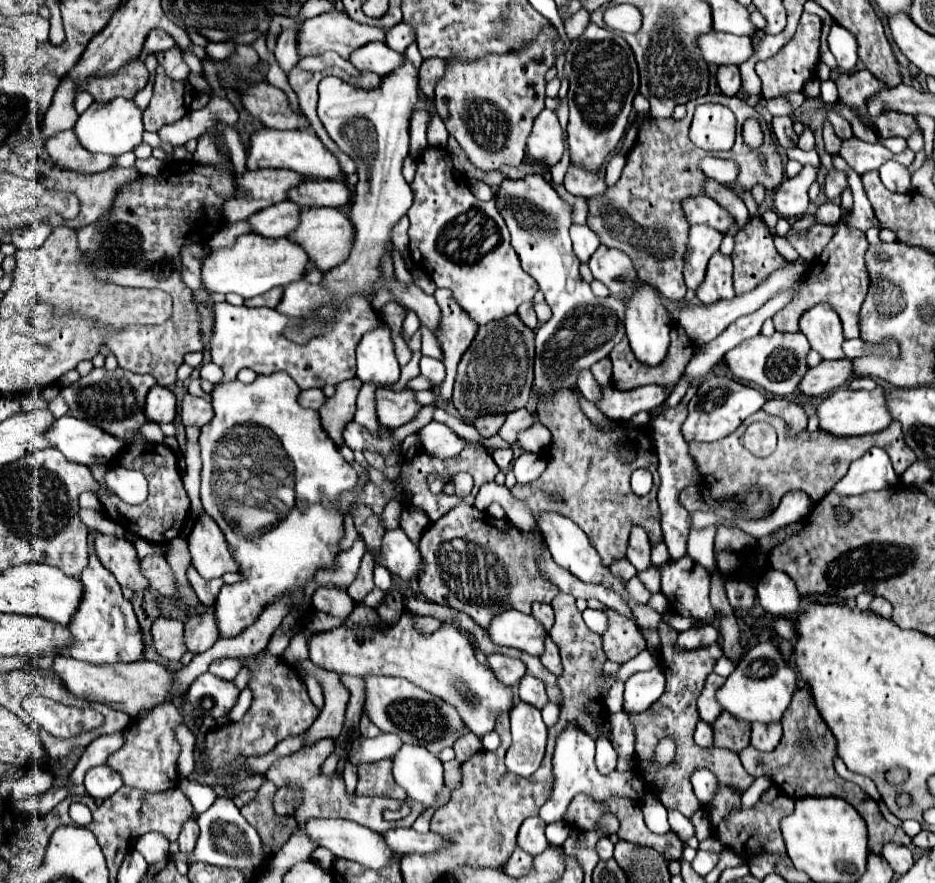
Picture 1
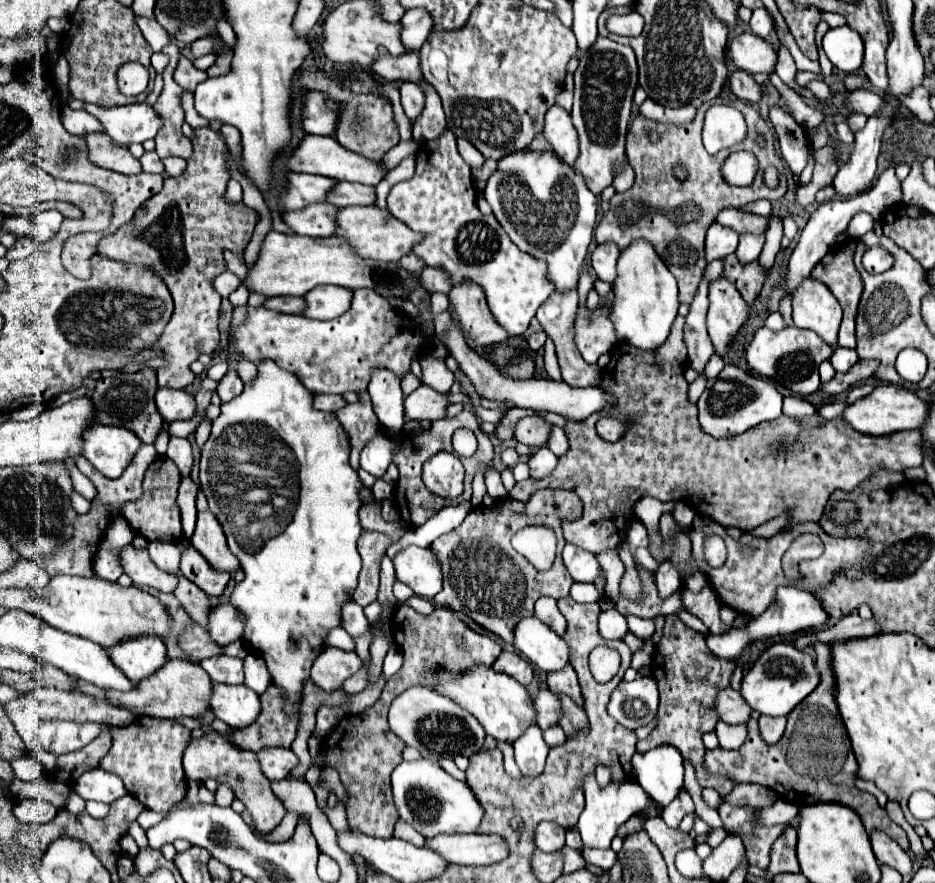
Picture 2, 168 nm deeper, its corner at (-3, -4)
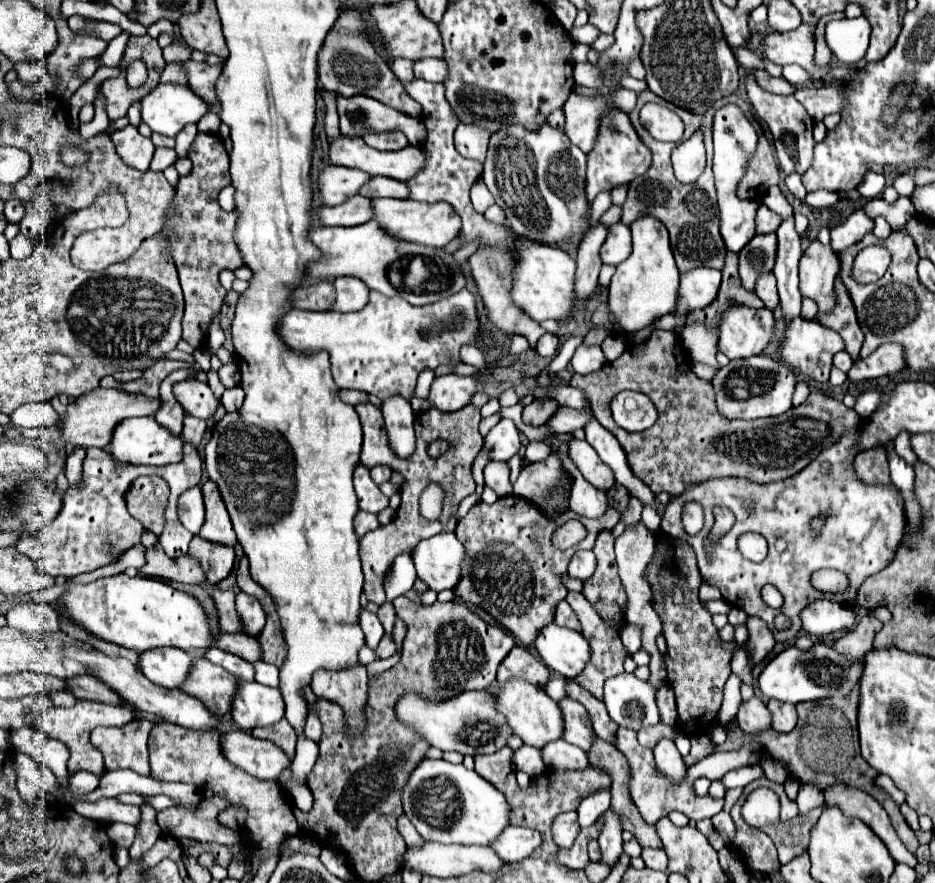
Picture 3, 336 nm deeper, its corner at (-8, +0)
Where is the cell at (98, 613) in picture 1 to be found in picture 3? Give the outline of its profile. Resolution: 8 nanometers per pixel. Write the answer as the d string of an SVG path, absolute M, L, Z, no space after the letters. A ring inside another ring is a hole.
M161 647L141 653L143 675L159 687L179 689L189 675L193 657L175 647Z

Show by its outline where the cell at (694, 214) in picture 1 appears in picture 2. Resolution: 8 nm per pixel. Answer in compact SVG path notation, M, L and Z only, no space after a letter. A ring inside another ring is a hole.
M722 209L716 223L734 229L736 233L764 233L768 227L768 217L760 217L742 209Z

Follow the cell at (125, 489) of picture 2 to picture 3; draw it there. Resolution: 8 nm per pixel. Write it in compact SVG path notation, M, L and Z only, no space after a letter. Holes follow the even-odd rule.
M187 443L185 457L179 465L167 465L167 467L147 467L147 465L129 465L129 463L117 463L111 459L111 455L105 449L91 447L87 449L87 457L83 461L83 483L75 489L69 487L63 495L63 507L57 513L57 517L45 525L39 533L21 537L15 545L15 549L23 555L27 555L31 561L35 561L45 573L57 577L75 577L81 573L91 573L99 567L113 565L117 559L131 549L133 545L140 543L142 525L127 513L125 507L125 493L131 485L131 481L139 475L159 475L163 477L169 487L169 505L165 511L165 531L159 537L161 547L169 557L179 557L187 553L189 541L193 535L181 525L177 519L177 499L183 491L189 487L199 485L201 481L201 457L195 447Z

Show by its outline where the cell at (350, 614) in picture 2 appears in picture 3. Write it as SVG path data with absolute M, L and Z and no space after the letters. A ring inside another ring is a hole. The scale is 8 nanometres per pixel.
M367 609L361 611L361 629L365 633L365 641L367 641L367 647L369 649L377 649L381 637L383 637L383 625L381 621L377 619L375 613L369 613Z

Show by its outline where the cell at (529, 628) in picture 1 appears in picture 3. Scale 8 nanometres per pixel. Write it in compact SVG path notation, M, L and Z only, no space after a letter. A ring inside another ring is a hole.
M555 623L543 627L535 639L535 649L547 667L555 669L567 679L573 679L583 671L591 659L591 647L579 631L563 629Z

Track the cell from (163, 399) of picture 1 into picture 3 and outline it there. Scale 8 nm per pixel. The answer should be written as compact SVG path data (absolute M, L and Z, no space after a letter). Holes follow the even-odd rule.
M187 379L187 381L177 383L173 391L187 415L193 415L199 419L211 419L219 407L219 399L213 395L209 385L203 381Z

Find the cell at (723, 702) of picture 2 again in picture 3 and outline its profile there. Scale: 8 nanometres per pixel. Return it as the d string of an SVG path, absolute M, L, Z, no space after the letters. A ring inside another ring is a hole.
M753 697L739 707L737 723L739 723L741 731L747 735L761 733L771 727L771 711L767 709L767 705L763 705L763 701L759 697Z

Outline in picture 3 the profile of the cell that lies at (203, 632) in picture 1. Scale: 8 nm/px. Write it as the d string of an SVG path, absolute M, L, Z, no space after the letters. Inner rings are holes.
M239 593L237 595L237 611L243 619L243 625L245 625L245 631L249 635L259 635L261 629L265 627L265 611L261 607L261 603L253 597L253 595L247 595L247 593Z

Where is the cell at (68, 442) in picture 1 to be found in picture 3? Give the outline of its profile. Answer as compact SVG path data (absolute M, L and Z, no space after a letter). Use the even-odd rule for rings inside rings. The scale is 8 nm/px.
M135 417L135 419L125 419L115 427L111 441L111 455L115 461L121 463L161 467L169 463L179 463L183 459L183 441L179 435L173 435L169 429L159 425L155 417Z

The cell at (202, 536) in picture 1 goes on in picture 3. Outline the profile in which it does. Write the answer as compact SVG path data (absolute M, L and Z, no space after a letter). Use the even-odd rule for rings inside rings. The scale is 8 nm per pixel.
M209 479L201 489L205 497L207 515L205 515L205 525L201 527L199 535L211 543L223 543L227 547L233 547L237 543L235 531L233 531L233 525L231 525L231 519L225 509L217 483Z

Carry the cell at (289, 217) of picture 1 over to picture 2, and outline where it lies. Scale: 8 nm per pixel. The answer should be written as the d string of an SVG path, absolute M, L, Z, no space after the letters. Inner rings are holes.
M312 203L304 209L282 213L282 221L296 235L330 237L334 233L334 211L338 211L338 207L330 203Z

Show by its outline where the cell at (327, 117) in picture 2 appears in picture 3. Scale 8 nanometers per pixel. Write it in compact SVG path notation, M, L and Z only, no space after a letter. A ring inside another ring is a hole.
M355 95L355 97L337 97L337 109L339 109L339 121L341 121L341 133L343 135L365 135L375 131L395 131L401 129L411 145L421 147L425 143L425 125L419 117L403 115L367 95Z

